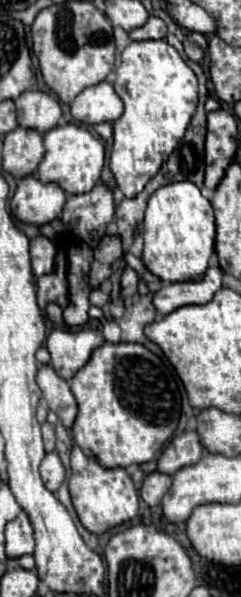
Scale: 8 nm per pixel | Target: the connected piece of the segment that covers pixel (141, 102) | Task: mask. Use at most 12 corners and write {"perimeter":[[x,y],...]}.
{"perimeter":[[165,39],[131,41],[109,165],[133,197],[177,147],[197,77]]}

